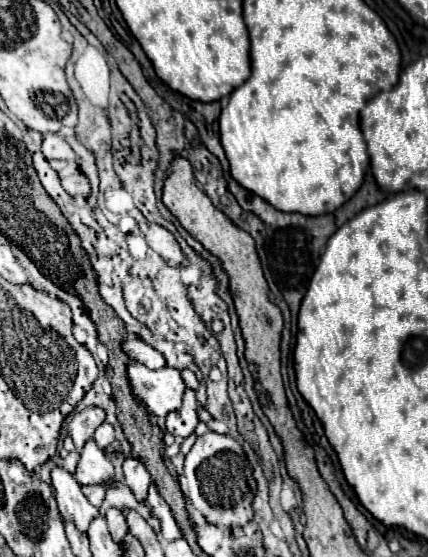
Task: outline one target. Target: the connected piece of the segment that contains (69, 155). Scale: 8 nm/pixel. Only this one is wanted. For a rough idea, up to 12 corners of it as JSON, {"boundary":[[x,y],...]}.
{"boundary":[[46,134],[42,152],[48,160],[78,162],[76,152],[58,134]]}

